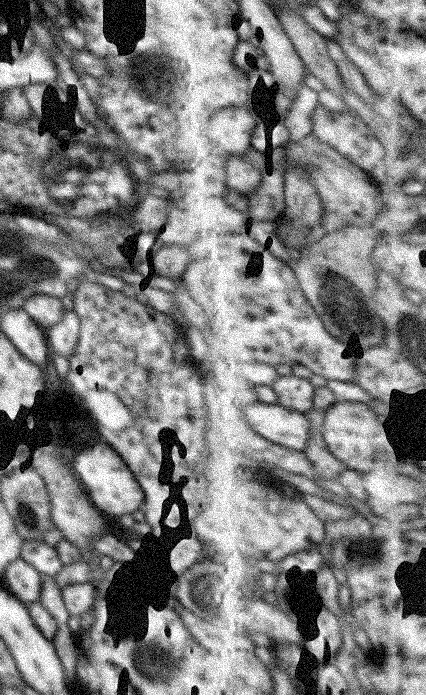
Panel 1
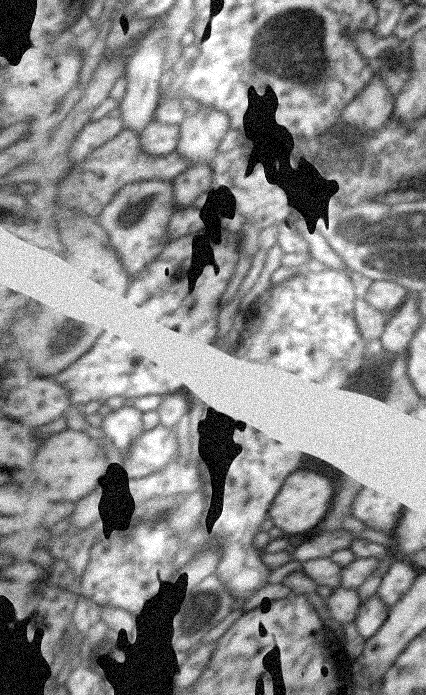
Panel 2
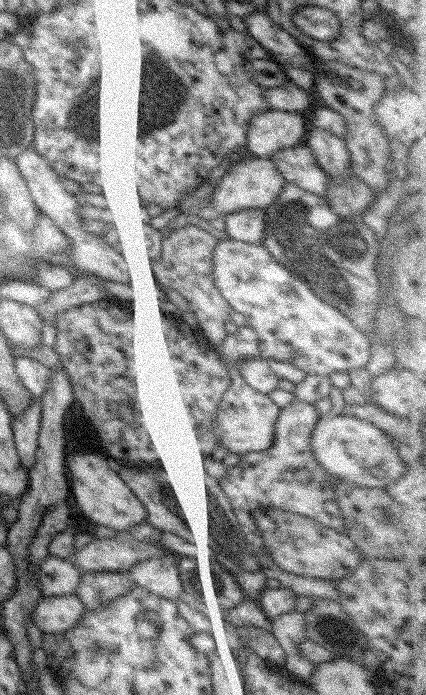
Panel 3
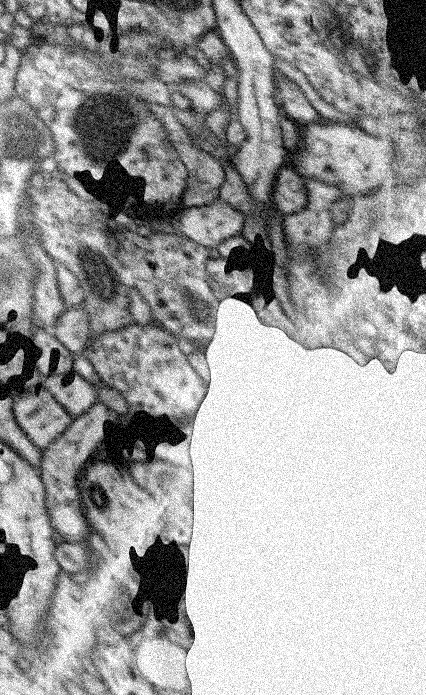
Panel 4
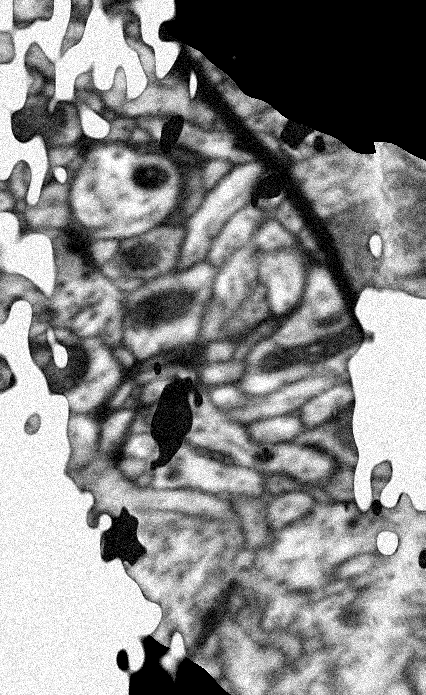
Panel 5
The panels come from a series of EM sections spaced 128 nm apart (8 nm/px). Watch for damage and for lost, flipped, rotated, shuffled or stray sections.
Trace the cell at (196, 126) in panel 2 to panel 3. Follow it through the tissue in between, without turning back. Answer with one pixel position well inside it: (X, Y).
(252, 183)

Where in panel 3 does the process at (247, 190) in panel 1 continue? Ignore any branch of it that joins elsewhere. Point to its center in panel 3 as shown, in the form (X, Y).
(247, 226)

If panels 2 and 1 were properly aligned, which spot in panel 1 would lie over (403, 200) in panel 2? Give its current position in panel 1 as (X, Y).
(24, 217)

